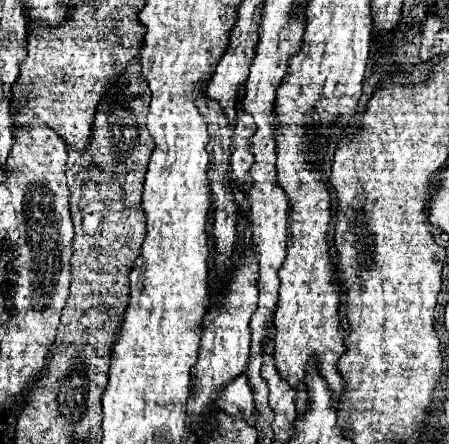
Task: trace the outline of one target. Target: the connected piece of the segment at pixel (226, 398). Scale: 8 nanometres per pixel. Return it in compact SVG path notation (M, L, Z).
M244 374L234 380L228 390L224 390L222 400L220 400L220 410L226 410L238 420L248 420L252 416L252 398L250 398L250 388L248 380Z

